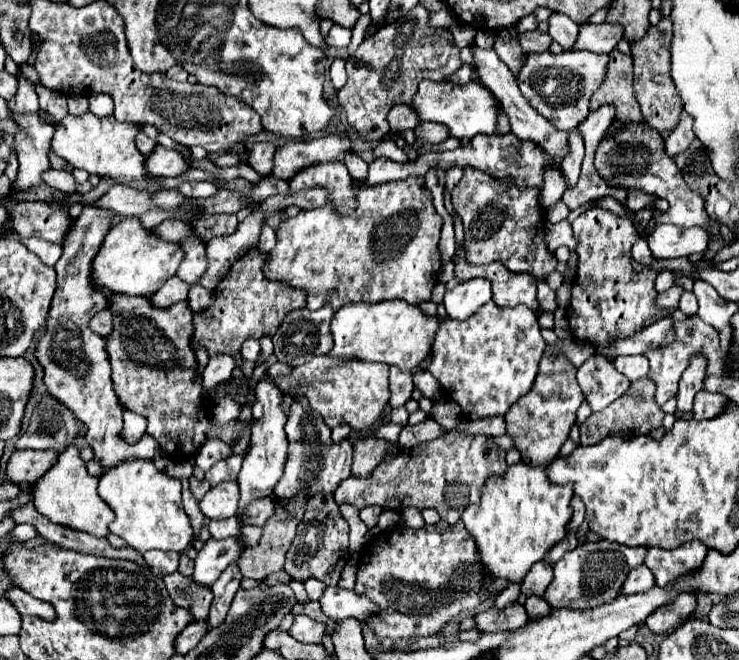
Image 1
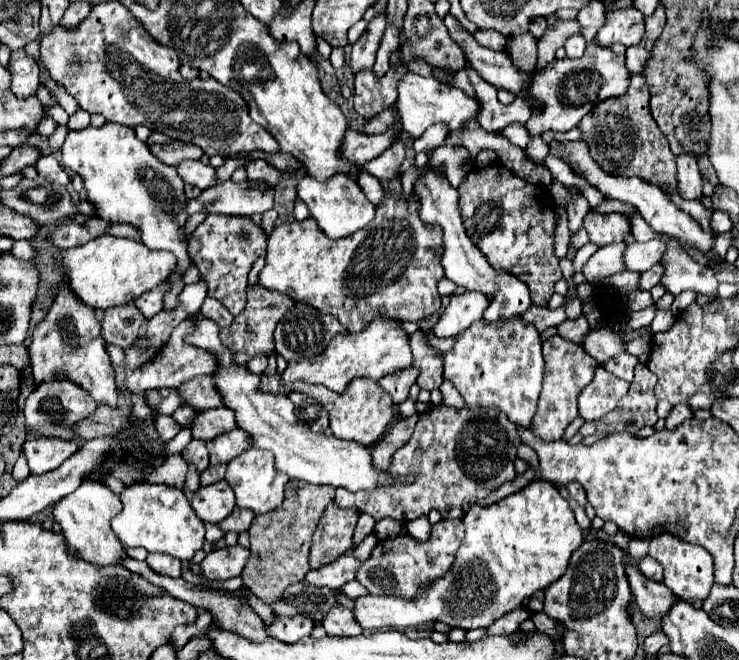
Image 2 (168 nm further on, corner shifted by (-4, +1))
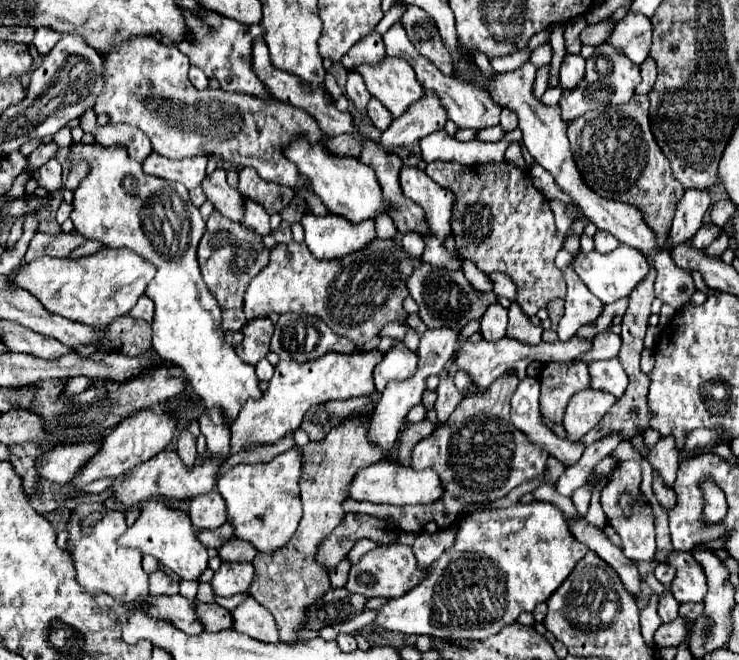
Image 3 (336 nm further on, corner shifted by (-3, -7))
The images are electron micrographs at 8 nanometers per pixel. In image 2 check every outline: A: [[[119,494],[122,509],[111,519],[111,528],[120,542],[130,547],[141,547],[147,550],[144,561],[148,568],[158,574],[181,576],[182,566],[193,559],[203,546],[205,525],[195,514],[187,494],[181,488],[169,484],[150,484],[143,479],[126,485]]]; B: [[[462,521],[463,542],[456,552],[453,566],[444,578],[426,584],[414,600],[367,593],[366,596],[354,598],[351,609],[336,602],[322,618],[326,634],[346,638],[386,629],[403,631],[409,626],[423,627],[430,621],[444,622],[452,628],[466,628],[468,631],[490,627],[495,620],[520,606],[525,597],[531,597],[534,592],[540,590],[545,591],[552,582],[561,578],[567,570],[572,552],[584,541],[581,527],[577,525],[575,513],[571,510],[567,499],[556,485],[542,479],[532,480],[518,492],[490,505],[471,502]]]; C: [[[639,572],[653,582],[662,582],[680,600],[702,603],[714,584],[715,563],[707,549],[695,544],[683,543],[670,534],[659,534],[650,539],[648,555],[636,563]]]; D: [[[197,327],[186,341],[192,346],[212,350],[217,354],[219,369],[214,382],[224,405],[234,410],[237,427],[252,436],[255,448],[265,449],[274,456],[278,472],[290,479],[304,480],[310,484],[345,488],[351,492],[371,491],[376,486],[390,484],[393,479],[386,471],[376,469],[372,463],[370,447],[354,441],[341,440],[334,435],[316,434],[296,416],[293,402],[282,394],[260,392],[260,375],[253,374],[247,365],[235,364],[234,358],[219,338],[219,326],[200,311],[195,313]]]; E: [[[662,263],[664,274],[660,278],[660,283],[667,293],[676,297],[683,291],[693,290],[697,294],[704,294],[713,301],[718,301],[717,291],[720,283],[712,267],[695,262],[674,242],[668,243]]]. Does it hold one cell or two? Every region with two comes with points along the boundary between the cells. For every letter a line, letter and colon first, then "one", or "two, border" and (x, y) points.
A: two, border (148, 553), (167, 553), (177, 557), (183, 563)
B: two, border (350, 609), (354, 620), (365, 632)
C: two, border (647, 555), (653, 558), (662, 568), (662, 581)
D: one
E: one

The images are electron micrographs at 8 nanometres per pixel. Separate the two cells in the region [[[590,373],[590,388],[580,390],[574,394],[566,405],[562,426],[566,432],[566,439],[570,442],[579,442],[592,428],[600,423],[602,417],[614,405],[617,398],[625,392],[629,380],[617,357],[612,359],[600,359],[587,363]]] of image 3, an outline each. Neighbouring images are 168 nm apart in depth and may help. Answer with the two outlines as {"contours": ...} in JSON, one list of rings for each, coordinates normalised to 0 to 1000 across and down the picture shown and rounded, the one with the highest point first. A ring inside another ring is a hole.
{"contours":[[[[835,541],[794,550],[798,565],[798,588],[839,603],[851,576]]],[[[801,588],[785,591],[766,614],[760,645],[766,665],[783,670],[801,648],[812,641],[815,632],[835,608],[834,602]]]]}

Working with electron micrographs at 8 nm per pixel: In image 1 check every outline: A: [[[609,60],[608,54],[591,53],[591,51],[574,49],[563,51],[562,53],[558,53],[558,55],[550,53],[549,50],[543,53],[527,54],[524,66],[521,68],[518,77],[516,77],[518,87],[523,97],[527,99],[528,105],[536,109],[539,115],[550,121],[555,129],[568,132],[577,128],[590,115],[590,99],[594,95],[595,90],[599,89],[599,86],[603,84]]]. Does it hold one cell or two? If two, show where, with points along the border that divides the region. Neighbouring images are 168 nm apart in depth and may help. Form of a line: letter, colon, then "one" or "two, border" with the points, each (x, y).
A: one

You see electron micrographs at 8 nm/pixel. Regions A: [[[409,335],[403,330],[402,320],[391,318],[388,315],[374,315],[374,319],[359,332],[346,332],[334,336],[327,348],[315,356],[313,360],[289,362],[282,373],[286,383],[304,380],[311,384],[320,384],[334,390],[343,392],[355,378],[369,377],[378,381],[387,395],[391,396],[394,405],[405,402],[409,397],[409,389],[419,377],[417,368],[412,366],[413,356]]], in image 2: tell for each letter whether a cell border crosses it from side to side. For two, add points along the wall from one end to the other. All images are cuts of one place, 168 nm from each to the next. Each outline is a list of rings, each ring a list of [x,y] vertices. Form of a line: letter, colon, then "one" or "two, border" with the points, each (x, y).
A: two, border (411, 366), (386, 374), (378, 381)

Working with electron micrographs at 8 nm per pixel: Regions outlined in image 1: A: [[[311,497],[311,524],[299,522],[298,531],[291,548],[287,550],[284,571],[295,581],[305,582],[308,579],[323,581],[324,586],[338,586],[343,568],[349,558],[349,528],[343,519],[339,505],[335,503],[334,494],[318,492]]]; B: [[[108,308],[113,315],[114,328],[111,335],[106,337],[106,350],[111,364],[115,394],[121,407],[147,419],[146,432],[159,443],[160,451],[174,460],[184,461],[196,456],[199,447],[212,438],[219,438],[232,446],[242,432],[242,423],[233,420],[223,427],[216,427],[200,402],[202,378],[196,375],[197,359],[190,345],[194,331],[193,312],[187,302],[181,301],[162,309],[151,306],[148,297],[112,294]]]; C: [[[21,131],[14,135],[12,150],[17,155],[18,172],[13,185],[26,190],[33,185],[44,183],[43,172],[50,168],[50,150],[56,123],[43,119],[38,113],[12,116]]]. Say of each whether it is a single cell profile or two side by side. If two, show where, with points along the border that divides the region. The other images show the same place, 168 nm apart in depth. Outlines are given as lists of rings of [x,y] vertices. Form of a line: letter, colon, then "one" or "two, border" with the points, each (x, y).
A: one
B: one
C: one

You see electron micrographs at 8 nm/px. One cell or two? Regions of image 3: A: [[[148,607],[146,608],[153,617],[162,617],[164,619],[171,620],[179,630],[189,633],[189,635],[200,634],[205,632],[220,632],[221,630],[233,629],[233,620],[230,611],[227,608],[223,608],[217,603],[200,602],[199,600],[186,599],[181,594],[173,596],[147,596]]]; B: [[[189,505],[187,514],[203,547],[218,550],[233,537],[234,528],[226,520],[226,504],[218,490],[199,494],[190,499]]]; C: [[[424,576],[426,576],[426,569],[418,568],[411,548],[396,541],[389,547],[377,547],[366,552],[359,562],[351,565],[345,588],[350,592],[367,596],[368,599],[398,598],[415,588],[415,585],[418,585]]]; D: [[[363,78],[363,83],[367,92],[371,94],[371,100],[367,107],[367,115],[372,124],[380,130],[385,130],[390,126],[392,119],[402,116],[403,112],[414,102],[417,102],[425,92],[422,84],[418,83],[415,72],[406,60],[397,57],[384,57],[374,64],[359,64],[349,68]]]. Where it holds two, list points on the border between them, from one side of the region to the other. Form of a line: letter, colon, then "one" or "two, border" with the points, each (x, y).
A: two, border (195, 601), (196, 615), (205, 630)
B: two, border (226, 520), (214, 529), (199, 529), (197, 531)
C: one
D: two, border (371, 97), (376, 98), (394, 117)

